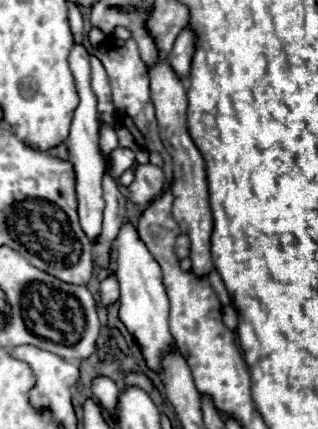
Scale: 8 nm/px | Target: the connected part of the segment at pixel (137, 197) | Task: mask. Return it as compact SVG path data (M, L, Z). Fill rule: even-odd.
M148 162L144 166L138 166L134 174L136 174L136 178L128 186L128 196L136 204L148 204L150 200L154 200L162 192L162 188L164 188L162 168Z

